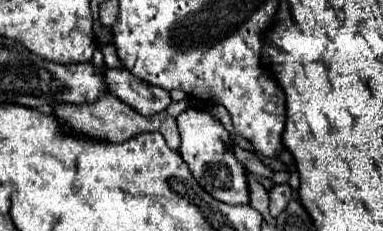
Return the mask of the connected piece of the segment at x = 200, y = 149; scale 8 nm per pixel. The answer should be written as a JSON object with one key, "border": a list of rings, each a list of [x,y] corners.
{"border":[[[186,110],[178,118],[178,130],[180,130],[180,156],[188,164],[192,176],[196,182],[216,200],[224,204],[248,204],[248,182],[246,182],[246,170],[244,166],[230,154],[232,138],[226,132],[226,128],[212,118],[210,114],[202,110]]]}

